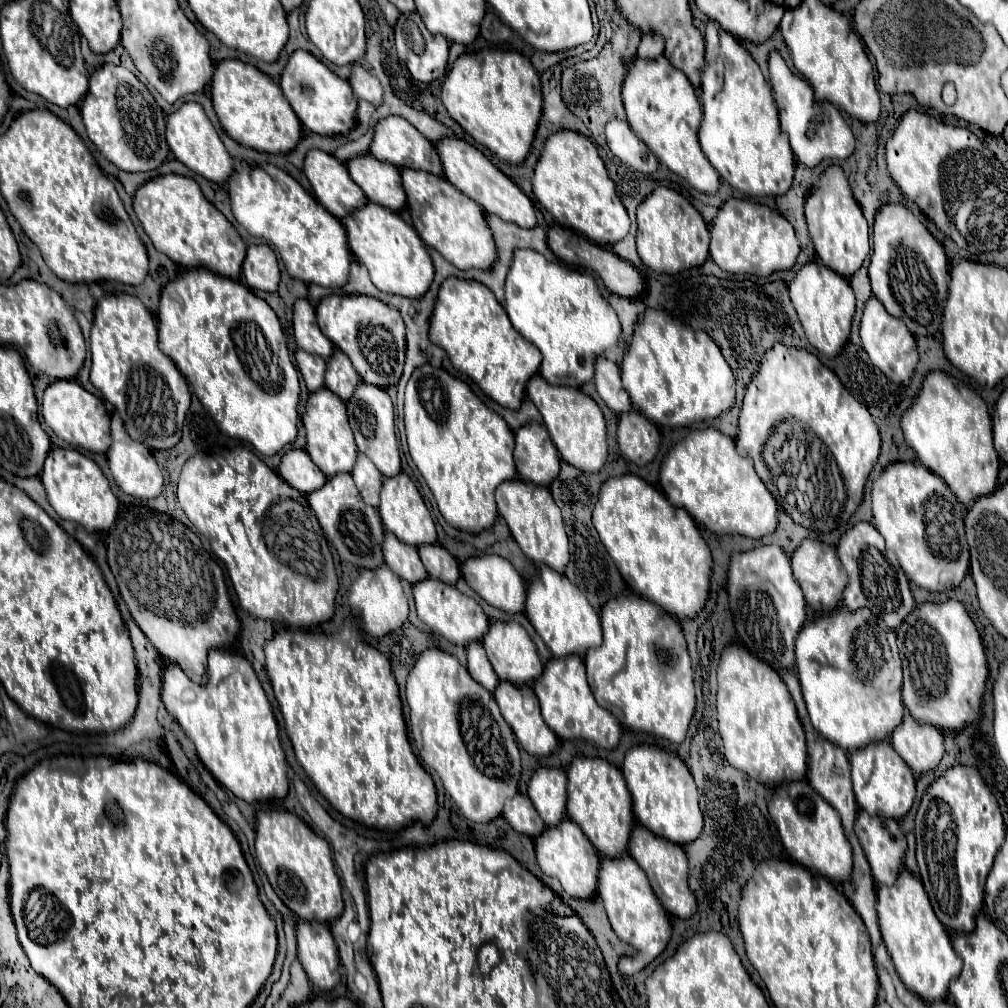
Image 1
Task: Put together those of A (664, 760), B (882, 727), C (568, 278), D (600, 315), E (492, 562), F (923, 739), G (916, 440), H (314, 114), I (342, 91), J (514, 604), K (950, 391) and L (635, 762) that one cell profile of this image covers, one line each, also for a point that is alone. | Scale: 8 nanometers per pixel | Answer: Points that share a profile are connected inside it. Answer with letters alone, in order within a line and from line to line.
A L
B
C D
E J
F
G K
H I

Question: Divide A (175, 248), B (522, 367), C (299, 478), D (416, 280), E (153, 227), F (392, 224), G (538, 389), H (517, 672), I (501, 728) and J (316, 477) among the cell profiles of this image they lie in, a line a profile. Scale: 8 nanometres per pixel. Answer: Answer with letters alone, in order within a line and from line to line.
A E
B
C J
D F
G
H
I

